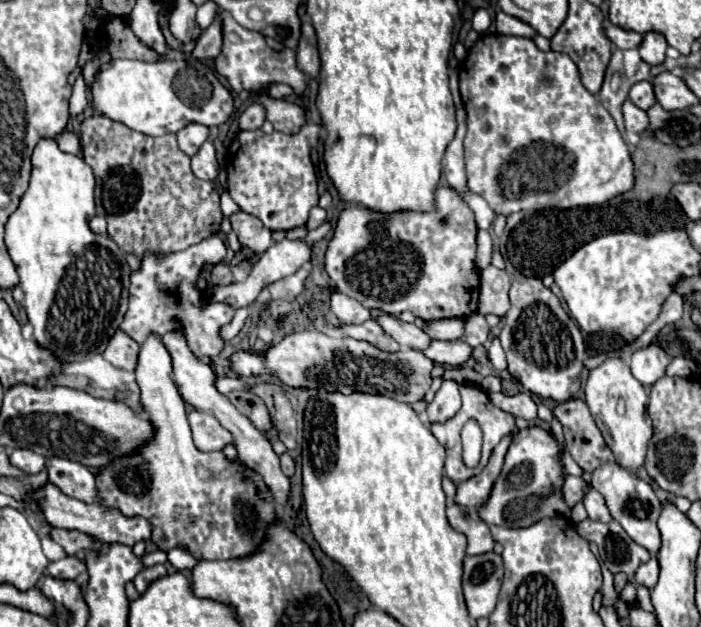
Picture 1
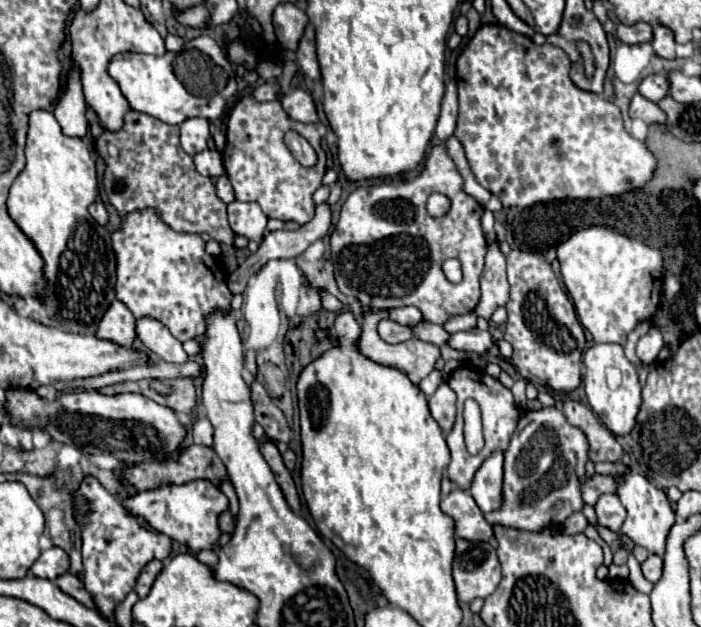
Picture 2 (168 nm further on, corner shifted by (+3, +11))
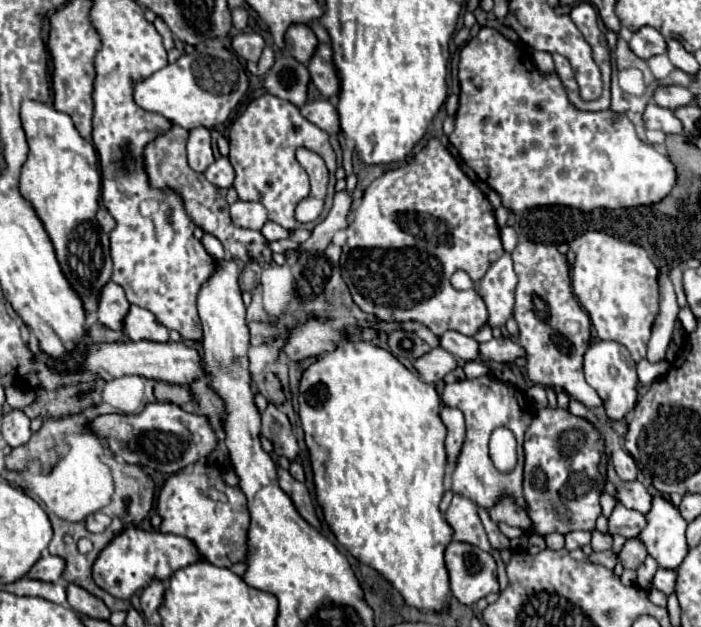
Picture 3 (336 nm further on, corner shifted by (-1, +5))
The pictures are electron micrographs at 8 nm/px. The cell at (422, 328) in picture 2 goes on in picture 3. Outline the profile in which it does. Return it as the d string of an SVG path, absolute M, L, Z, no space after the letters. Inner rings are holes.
M445 332L441 336L441 346L451 352L453 356L457 358L463 358L463 360L477 360L479 358L479 342L471 336L465 336L465 334L459 334L459 332Z

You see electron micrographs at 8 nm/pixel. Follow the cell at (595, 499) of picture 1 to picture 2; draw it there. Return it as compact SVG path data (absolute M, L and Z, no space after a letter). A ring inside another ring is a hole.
M601 494L595 504L595 512L597 512L599 524L603 524L615 532L621 530L621 524L627 516L623 504L619 502L619 498L615 494Z

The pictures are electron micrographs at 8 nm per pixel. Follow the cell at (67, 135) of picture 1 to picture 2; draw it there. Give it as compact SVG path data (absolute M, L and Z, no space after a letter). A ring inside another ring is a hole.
M71 68L71 76L67 82L65 94L59 98L53 110L57 122L61 124L61 130L65 136L83 138L87 134L87 118L85 118L85 98L81 92L79 72Z

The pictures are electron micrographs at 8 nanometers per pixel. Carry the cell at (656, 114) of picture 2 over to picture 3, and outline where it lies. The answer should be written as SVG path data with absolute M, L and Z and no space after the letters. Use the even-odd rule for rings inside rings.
M649 102L647 110L643 114L643 120L649 130L663 130L665 134L681 134L683 132L683 126L677 120L677 116L671 110L657 106L655 102Z

